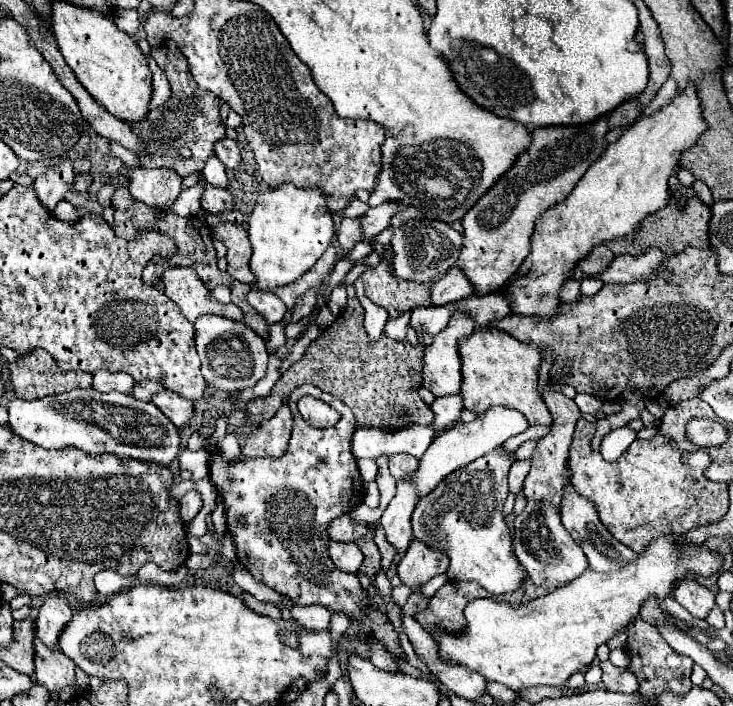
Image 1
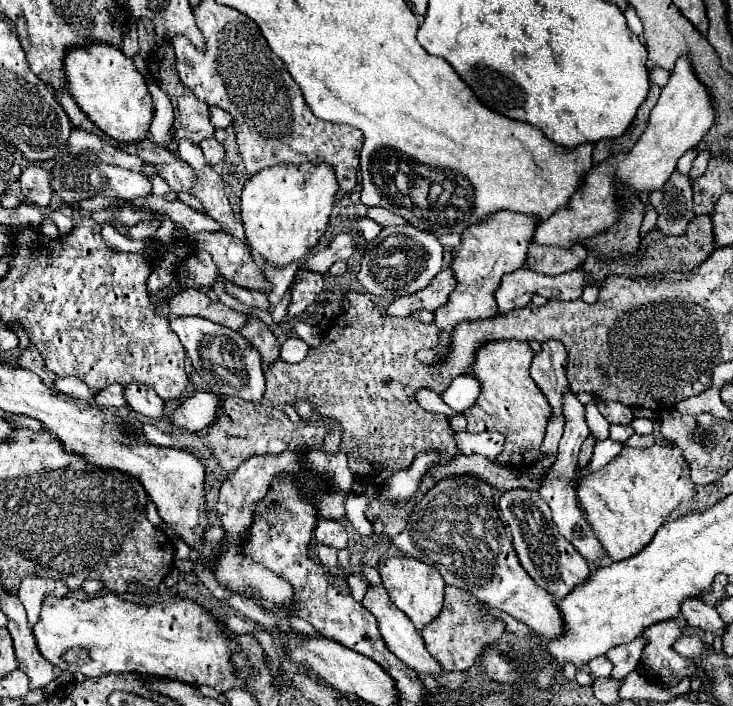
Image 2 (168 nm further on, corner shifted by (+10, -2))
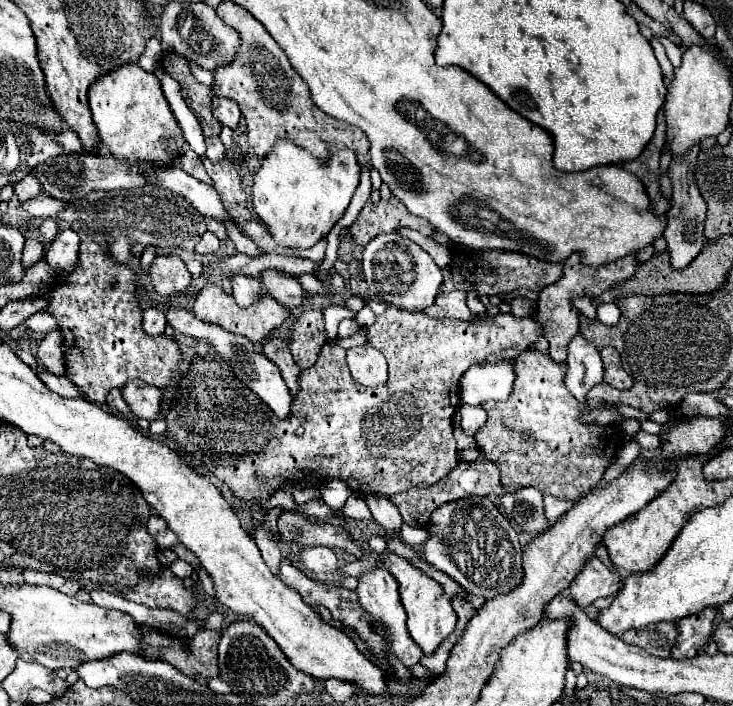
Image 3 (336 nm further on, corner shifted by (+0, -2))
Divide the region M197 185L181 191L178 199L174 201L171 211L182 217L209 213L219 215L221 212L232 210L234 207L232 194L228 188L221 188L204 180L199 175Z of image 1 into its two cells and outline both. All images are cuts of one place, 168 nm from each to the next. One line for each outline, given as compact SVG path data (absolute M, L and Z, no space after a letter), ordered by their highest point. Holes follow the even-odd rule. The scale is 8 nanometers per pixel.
M199 175L197 181L202 184L203 194L200 198L200 206L202 213L219 215L221 212L232 210L234 207L232 194L228 188L221 188L210 184L204 180L204 175Z
M197 184L188 190L181 191L178 199L174 201L171 211L173 214L182 217L195 216L202 214L200 198L203 194L202 184Z

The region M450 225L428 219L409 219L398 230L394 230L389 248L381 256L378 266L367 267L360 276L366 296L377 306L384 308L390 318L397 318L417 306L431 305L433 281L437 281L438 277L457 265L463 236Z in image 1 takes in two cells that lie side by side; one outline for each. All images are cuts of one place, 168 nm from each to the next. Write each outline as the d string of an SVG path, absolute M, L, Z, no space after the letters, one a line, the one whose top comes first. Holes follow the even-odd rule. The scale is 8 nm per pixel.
M409 219L402 224L390 240L391 273L403 281L426 283L437 281L438 277L457 265L462 248L463 236L452 226L441 221Z
M387 248L379 262L376 268L367 267L360 279L369 300L384 308L390 318L397 318L417 306L431 305L433 282L416 283L394 277L391 273L390 248Z

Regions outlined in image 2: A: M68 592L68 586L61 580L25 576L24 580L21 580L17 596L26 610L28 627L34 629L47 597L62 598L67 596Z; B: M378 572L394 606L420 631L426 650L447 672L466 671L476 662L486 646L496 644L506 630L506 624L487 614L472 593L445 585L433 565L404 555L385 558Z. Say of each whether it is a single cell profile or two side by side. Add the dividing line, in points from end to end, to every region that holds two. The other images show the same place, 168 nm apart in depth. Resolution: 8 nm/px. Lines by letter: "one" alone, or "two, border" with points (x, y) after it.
A: one
B: two, border (445, 585), (442, 607), (439, 613), (420, 631)

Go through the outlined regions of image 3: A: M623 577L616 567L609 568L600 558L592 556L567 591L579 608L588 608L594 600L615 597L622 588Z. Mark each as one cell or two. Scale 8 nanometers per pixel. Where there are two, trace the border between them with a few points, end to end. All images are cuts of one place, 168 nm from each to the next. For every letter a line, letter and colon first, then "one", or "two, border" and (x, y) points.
A: one

